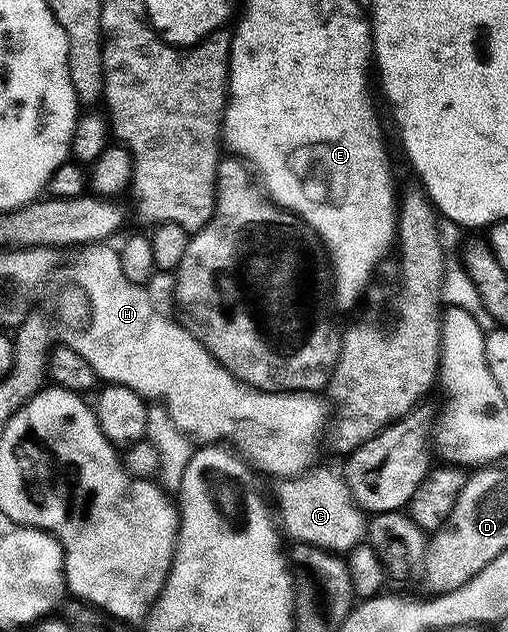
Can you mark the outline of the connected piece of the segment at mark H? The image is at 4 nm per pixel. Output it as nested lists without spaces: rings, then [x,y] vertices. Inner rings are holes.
[[[90,243],[85,246],[75,261],[62,263],[58,266],[52,277],[54,286],[50,289],[50,305],[54,308],[54,317],[52,316],[53,324],[56,326],[56,337],[61,344],[72,347],[72,351],[76,351],[76,355],[80,355],[83,359],[88,359],[88,367],[92,367],[92,371],[103,382],[112,385],[123,385],[132,391],[136,391],[143,399],[151,399],[150,397],[159,397],[161,404],[166,410],[166,414],[172,419],[172,423],[181,433],[187,437],[198,441],[218,441],[214,443],[225,443],[227,446],[233,447],[247,462],[259,465],[266,473],[271,473],[274,479],[284,477],[299,477],[300,474],[306,472],[315,464],[314,461],[318,457],[318,436],[323,436],[324,426],[326,421],[326,405],[321,401],[321,396],[312,393],[266,393],[262,389],[254,389],[250,385],[245,385],[243,381],[238,381],[233,375],[228,372],[225,367],[210,354],[207,349],[201,345],[192,336],[190,330],[185,325],[174,321],[170,317],[165,317],[164,314],[158,313],[158,309],[154,306],[152,298],[146,294],[147,290],[141,285],[132,283],[128,279],[128,275],[124,275],[123,269],[120,267],[120,259],[118,258],[118,250],[110,243]]]

